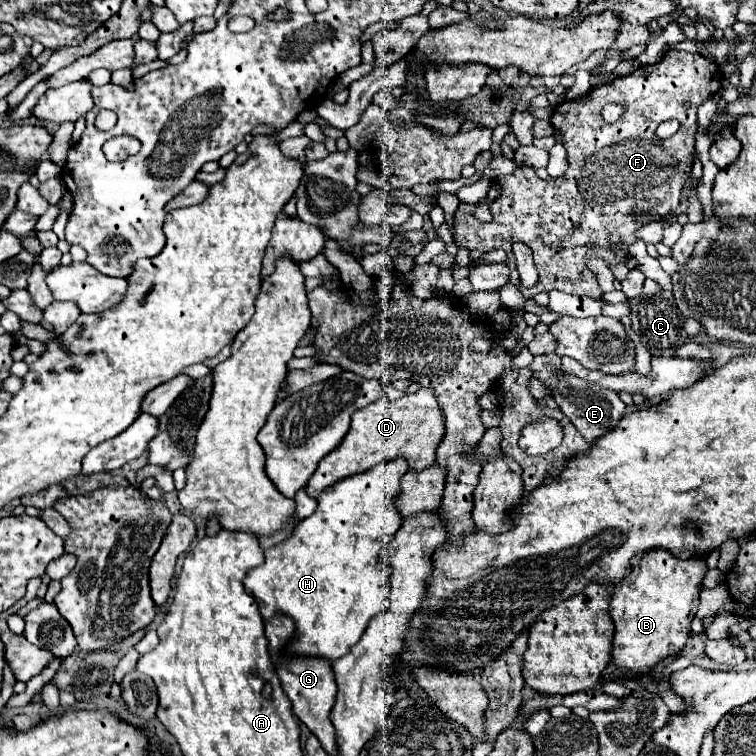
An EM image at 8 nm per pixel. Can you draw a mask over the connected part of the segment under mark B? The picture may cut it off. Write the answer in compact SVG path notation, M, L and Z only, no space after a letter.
M650 549L632 559L630 573L614 587L610 597L610 617L614 621L612 661L626 677L648 675L658 661L680 653L690 637L690 621L698 611L706 571L706 555L678 559L666 549Z

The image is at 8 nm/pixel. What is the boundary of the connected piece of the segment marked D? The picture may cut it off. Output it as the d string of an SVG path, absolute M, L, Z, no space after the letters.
M420 387L416 393L408 393L402 399L390 401L386 397L370 403L360 409L352 417L352 425L342 445L330 453L330 457L322 459L314 475L306 485L306 493L312 499L318 499L322 491L332 487L334 483L352 477L356 473L364 473L384 461L404 457L408 461L408 471L422 471L434 463L434 453L438 449L438 441L444 437L444 413L436 401L432 389Z

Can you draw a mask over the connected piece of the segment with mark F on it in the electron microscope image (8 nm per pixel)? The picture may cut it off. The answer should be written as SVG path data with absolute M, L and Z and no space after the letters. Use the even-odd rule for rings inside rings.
M668 51L662 61L638 67L634 73L616 77L612 83L604 83L592 89L588 95L576 101L560 103L552 113L552 125L556 131L564 131L566 135L566 153L568 153L568 171L556 179L540 179L536 169L518 167L516 173L498 177L494 183L500 189L498 199L490 205L492 223L482 223L474 217L476 205L462 203L454 215L452 237L460 249L476 249L484 253L486 249L496 249L496 245L512 245L514 241L524 241L532 253L538 269L538 285L528 291L528 295L536 295L540 291L564 291L572 295L588 295L592 299L600 299L600 285L596 275L586 267L584 259L602 259L606 263L624 263L628 255L628 247L636 243L636 231L646 223L658 221L662 217L672 215L680 205L680 189L690 177L690 169L694 163L694 135L698 129L696 109L708 101L720 89L722 73L718 65L698 53L686 51ZM618 103L625 107L625 112L616 123L606 123L602 119L602 105ZM684 103L690 103L690 109L684 111ZM678 119L680 129L668 137L656 137L656 127L662 121ZM618 233L622 243L612 245L608 235Z

